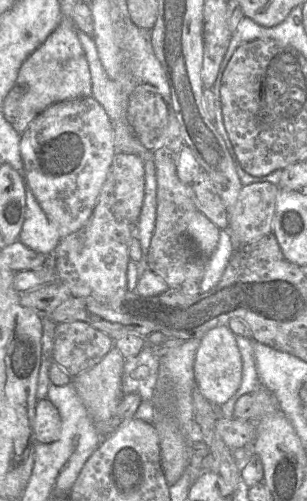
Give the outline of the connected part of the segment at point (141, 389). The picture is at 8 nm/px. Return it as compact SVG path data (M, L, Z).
M146 345L140 353L133 358L125 359L121 377L121 390L123 395L134 393L142 401L152 402L159 371L159 359Z

